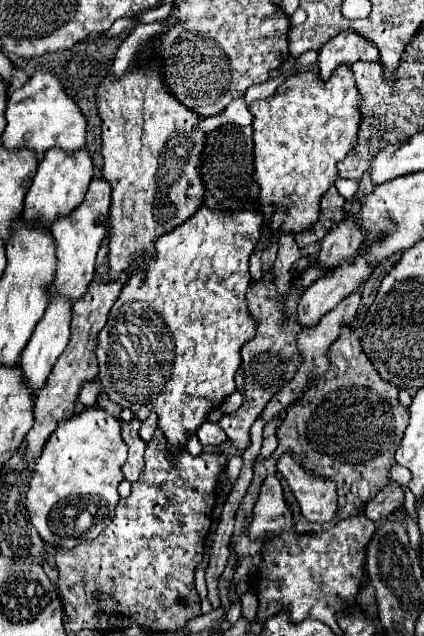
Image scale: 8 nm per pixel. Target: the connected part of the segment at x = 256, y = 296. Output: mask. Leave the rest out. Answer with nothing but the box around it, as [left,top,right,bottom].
[219,268,303,450]

